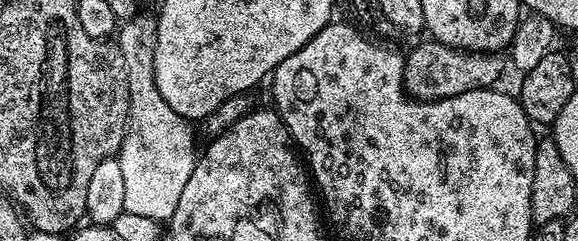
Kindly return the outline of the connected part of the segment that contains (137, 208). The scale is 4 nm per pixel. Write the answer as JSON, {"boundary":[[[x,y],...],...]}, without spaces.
{"boundary":[[[136,16],[131,21],[125,21],[118,30],[118,45],[122,52],[122,60],[126,60],[126,80],[130,80],[128,131],[118,155],[122,164],[122,180],[126,183],[124,212],[148,216],[151,220],[164,224],[174,216],[174,208],[178,208],[182,188],[186,188],[186,180],[190,180],[190,172],[194,172],[198,146],[196,150],[192,130],[188,127],[191,126],[189,119],[178,116],[178,112],[174,112],[174,108],[170,108],[170,104],[162,100],[162,92],[158,92],[158,84],[154,76],[156,28],[151,21],[143,22],[141,18]]]}

